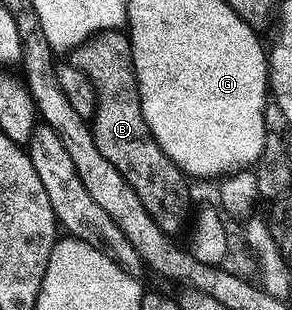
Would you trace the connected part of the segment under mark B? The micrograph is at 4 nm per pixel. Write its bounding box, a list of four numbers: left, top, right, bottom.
[73,30,193,234]

